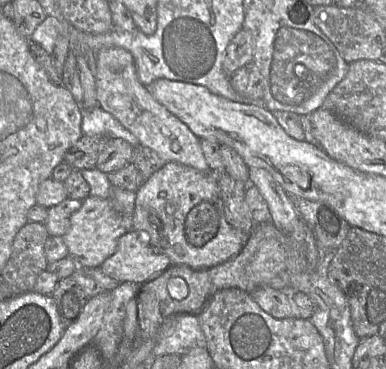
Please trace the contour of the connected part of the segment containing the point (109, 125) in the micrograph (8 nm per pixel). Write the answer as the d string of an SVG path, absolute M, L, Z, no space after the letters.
M97 106L92 109L82 109L81 130L85 136L103 135L110 139L123 139L134 148L140 145L139 140L111 114Z

